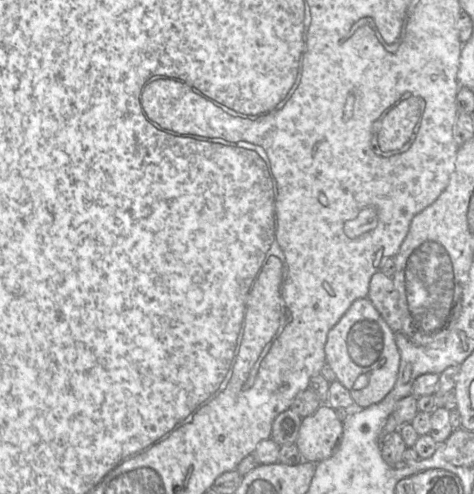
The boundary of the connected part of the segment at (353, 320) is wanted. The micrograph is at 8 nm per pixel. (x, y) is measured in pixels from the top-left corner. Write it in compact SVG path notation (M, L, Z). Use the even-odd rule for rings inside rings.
M368 298L355 300L328 332L325 356L336 380L350 392L354 404L361 408L380 402L396 383L400 353L395 333Z

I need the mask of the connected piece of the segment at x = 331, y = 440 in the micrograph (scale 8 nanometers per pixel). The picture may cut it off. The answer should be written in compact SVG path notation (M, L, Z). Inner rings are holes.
M322 403L310 416L302 419L296 445L303 461L317 464L330 458L338 449L343 422L327 403Z

